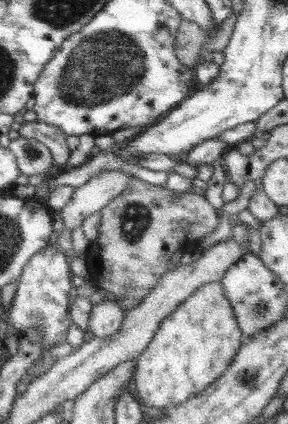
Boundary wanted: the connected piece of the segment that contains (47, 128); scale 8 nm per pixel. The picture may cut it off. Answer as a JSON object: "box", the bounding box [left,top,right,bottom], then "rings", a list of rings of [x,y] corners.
{"box":[18,122,71,171],"rings":[[[24,122],[18,130],[20,135],[40,141],[50,149],[55,171],[62,170],[69,161],[71,150],[66,144],[66,134],[56,126],[40,122]]]}

